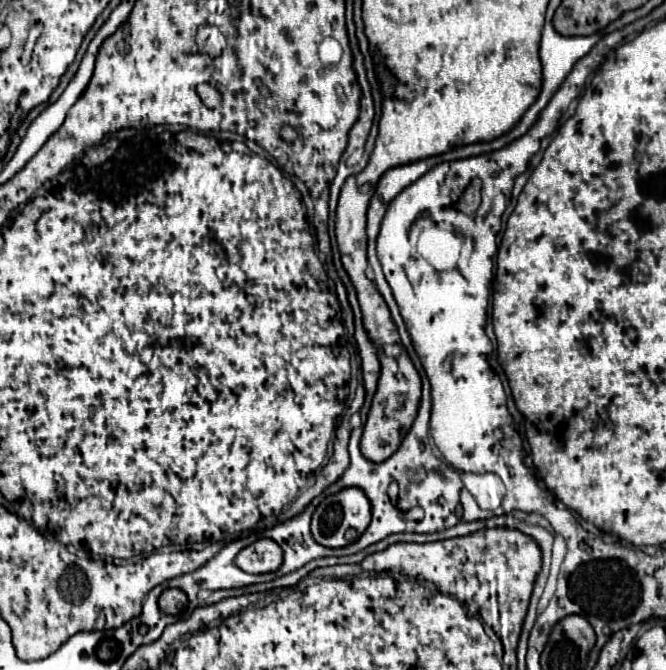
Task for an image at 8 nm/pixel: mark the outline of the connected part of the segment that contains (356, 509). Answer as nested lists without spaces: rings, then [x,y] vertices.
[[[345,488],[333,496],[327,496],[313,512],[311,534],[313,538],[329,548],[341,548],[355,542],[371,522],[371,502],[361,488]]]

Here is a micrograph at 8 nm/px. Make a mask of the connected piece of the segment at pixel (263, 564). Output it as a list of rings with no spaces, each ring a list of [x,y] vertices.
[[[261,538],[245,546],[235,558],[235,564],[249,574],[275,572],[281,566],[281,562],[283,562],[283,550],[271,538]]]

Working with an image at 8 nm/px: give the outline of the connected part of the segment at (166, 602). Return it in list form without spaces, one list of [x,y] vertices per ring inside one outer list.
[[[167,588],[159,596],[159,608],[165,614],[177,616],[177,614],[183,612],[185,606],[187,606],[187,594],[183,590],[179,590],[179,588]]]

